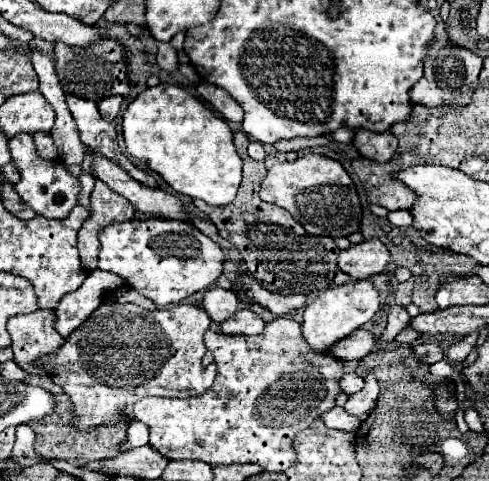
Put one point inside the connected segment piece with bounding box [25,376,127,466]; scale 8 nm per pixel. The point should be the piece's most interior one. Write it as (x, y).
(54, 440)

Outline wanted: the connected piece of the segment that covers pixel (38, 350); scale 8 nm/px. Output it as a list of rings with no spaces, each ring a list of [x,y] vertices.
[[[35,310],[25,316],[11,316],[7,320],[7,330],[13,338],[15,362],[33,364],[37,356],[49,354],[63,344],[63,338],[53,328],[53,310]]]

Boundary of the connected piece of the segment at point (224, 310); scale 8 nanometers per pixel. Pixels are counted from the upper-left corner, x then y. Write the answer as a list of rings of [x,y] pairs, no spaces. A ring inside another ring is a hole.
[[[211,288],[203,294],[201,308],[209,314],[213,322],[223,322],[231,318],[239,310],[239,298],[233,290],[225,288]]]

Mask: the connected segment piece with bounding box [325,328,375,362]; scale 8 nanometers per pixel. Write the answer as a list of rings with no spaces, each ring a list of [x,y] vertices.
[[[359,328],[357,332],[349,334],[345,340],[339,340],[337,344],[333,344],[333,348],[329,348],[329,356],[337,358],[337,360],[361,360],[363,356],[367,356],[369,352],[373,352],[375,348],[375,338],[373,334],[369,334],[367,330]]]

